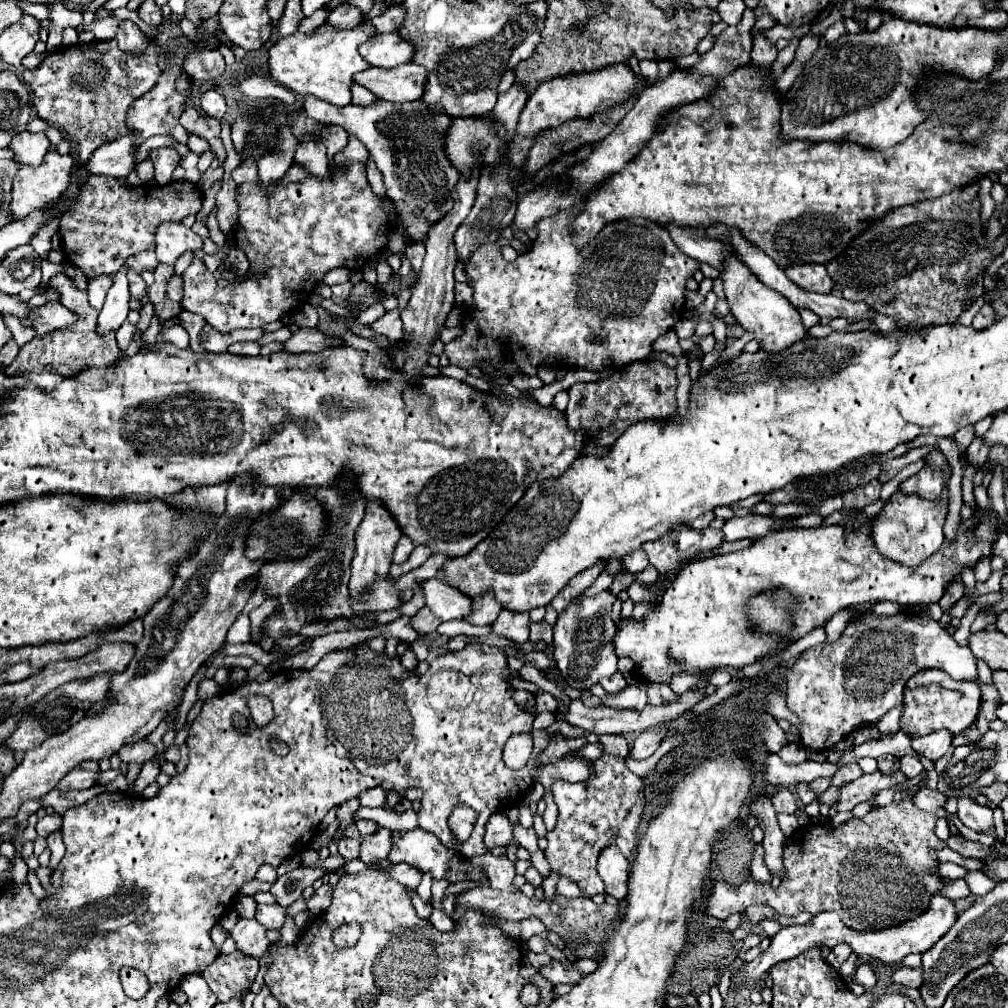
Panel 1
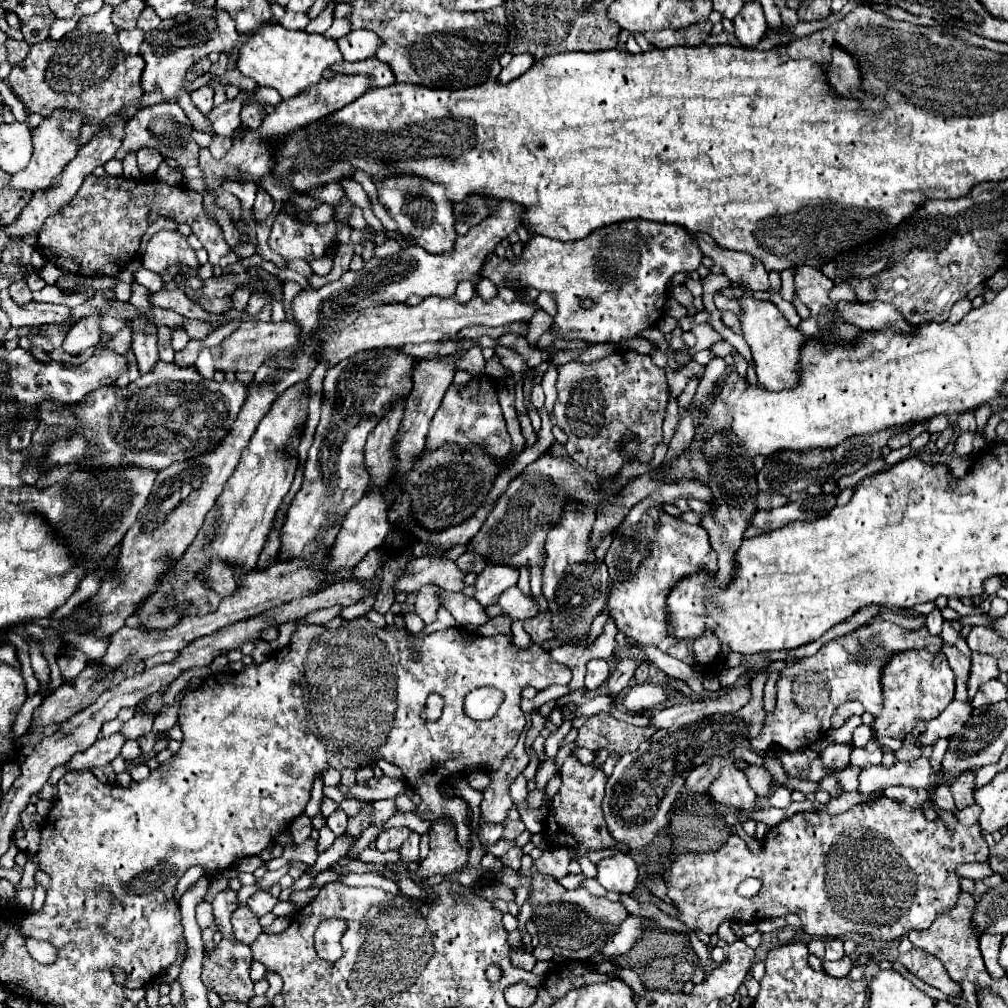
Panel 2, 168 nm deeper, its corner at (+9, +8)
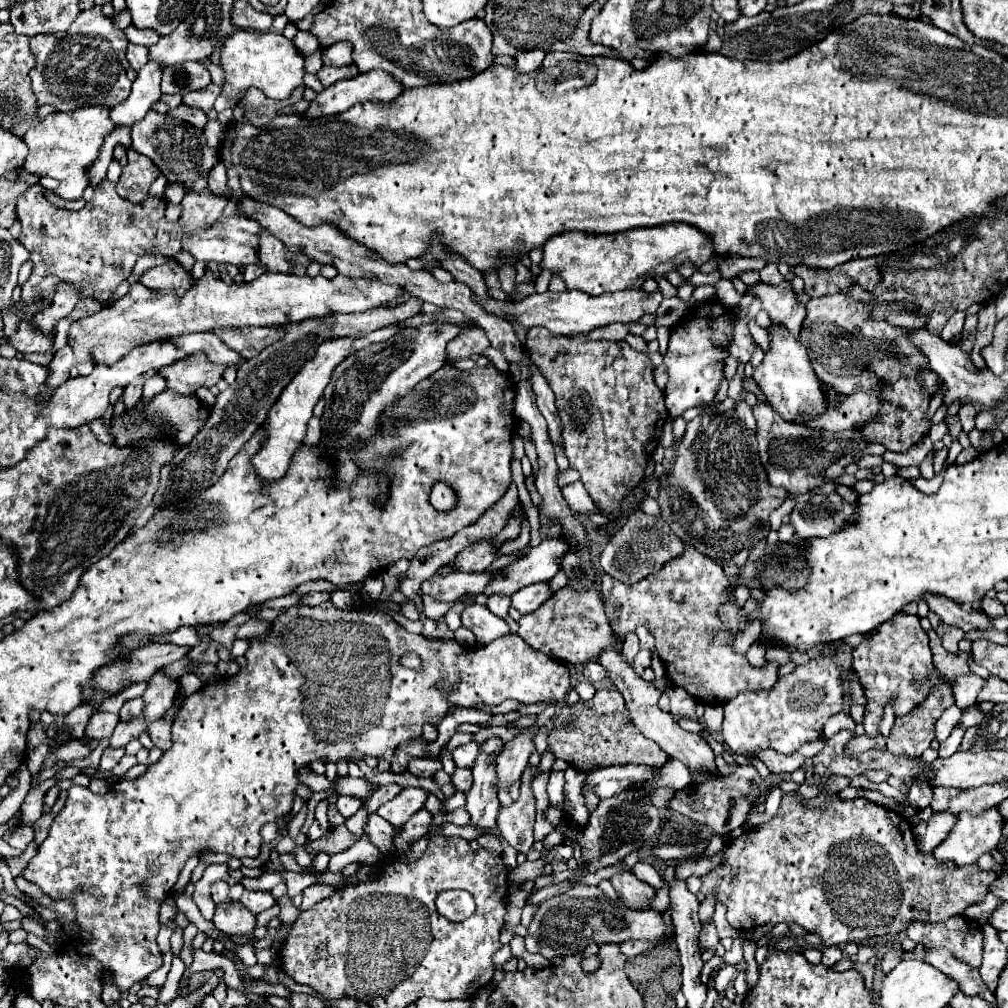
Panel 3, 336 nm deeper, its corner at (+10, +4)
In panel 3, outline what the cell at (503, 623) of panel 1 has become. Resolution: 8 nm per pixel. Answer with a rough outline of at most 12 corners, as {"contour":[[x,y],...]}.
{"contour":[[548,583],[512,595],[512,607],[528,615],[550,599]]}

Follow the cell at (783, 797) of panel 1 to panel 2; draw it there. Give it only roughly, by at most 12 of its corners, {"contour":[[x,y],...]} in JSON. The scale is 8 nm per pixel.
{"contour":[[759,765],[745,767],[749,785],[761,799],[771,793],[773,777]]}

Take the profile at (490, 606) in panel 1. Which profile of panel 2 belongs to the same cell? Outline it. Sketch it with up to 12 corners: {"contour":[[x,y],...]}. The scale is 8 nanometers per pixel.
{"contour":[[487,565],[475,583],[475,599],[495,605],[517,585],[519,567]]}

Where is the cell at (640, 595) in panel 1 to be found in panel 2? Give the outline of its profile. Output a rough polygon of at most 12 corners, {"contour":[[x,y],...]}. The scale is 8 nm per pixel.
{"contour":[[663,513],[635,579],[609,587],[609,615],[641,645],[691,665],[667,631],[667,595],[717,573],[701,525]]}

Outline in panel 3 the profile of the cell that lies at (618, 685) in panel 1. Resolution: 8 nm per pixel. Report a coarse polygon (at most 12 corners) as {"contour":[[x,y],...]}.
{"contour":[[586,663],[582,675],[588,683],[598,683],[606,677],[600,663]]}

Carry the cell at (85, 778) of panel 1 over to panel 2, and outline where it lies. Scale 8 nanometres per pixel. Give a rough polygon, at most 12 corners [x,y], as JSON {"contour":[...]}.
{"contour":[[121,733],[97,739],[77,753],[71,769],[109,765],[127,739]]}

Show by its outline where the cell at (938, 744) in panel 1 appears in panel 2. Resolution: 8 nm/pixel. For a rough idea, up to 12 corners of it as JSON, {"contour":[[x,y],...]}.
{"contour":[[951,701],[929,721],[923,745],[953,737],[969,721],[971,703]]}

